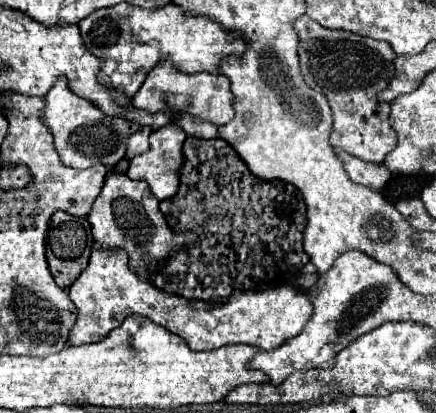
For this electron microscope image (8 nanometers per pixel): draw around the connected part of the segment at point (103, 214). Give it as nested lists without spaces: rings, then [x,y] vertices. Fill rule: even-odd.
[[[108,172],[104,188],[94,202],[92,212],[88,214],[88,222],[92,226],[92,236],[100,244],[100,248],[126,250],[130,268],[142,280],[152,280],[158,262],[164,262],[164,258],[170,258],[172,254],[176,254],[176,250],[184,250],[188,242],[196,242],[196,232],[172,232],[164,214],[160,214],[158,200],[152,196],[150,188],[144,182],[130,180],[126,178],[126,174],[116,172]]]

